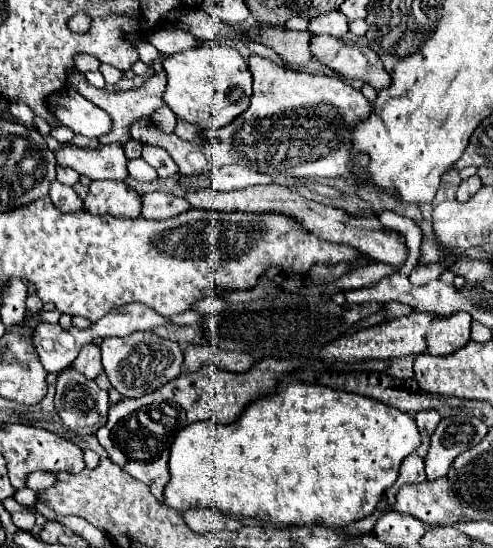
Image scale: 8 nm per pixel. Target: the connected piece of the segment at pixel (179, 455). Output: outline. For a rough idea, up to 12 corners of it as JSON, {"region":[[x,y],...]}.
{"region":[[279,382],[183,428],[165,504],[279,526],[373,514],[421,436]]}

